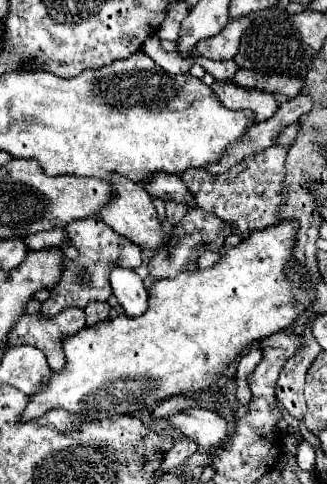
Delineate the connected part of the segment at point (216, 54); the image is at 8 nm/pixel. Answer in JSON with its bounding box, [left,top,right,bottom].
[196,17,250,59]

